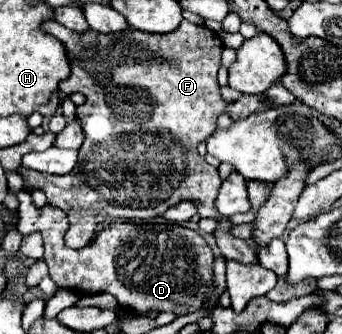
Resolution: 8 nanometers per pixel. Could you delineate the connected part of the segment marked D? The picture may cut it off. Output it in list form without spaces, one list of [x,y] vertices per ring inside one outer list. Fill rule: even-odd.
[[[25,189],[17,193],[17,199],[17,229],[21,233],[39,231],[43,235],[49,277],[63,289],[73,289],[81,295],[111,293],[123,311],[143,317],[151,311],[171,311],[177,317],[191,315],[207,305],[215,293],[213,251],[195,229],[177,223],[111,223],[99,231],[93,243],[75,251],[63,243],[67,231],[67,215],[63,209],[53,205],[37,207]]]

